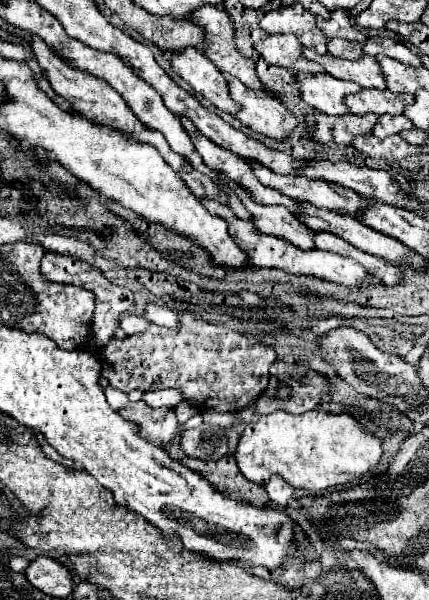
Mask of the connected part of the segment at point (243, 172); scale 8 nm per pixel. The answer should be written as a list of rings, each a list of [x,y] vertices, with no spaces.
[[[180,117],[180,121],[182,121],[184,131],[190,135],[196,151],[202,155],[204,163],[210,169],[216,169],[216,171],[224,173],[226,179],[230,179],[238,187],[246,189],[254,197],[254,201],[258,201],[260,205],[284,205],[286,209],[290,209],[294,213],[300,213],[300,207],[290,197],[286,197],[286,195],[282,195],[282,193],[278,193],[278,191],[274,191],[270,187],[264,187],[254,177],[252,167],[244,159],[240,159],[234,153],[230,153],[226,149],[220,149],[218,145],[210,143],[210,139],[202,137],[202,133],[198,133],[198,129],[194,129],[194,123],[190,123],[188,119]]]

